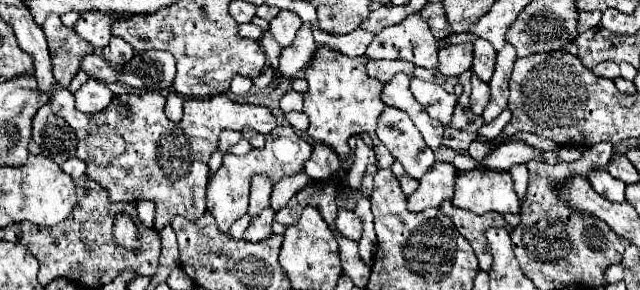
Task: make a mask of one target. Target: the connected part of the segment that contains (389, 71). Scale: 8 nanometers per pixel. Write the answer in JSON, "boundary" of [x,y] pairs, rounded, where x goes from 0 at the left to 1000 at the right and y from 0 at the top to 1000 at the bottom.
{"boundary":[[[594,203],[594,210],[578,210],[575,217],[575,252],[594,279],[609,279],[609,266],[616,266],[619,252],[631,252],[638,259],[641,272],[647,266],[647,238],[650,224],[638,217],[638,210],[603,210],[603,203]]]}

